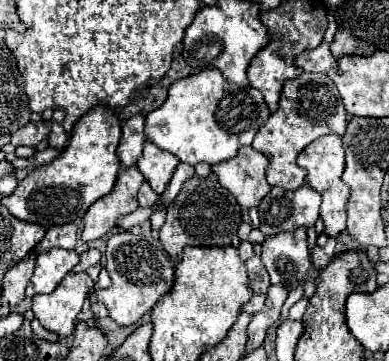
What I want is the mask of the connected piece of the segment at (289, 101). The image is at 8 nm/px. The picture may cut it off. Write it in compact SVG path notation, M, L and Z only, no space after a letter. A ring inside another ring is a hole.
M302 73L300 77L286 81L278 111L270 115L270 119L264 123L264 127L256 133L252 141L252 147L270 159L270 165L266 169L268 183L280 185L290 191L302 187L306 179L306 171L296 165L298 153L314 139L326 133L342 135L346 123L348 119L346 119L346 109L342 105L340 93L326 73Z

